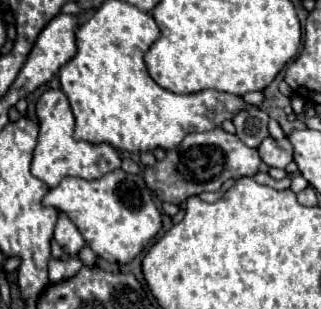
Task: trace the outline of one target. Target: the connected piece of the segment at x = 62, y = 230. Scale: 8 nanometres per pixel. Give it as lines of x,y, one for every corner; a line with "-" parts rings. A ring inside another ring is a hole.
65,212
59,214
59,222
57,222
57,226
55,226
55,240
57,240
57,242
61,244
61,248
63,248
67,254
71,254
71,256
75,256
75,254
85,246
83,236
79,234
77,226
69,220
69,216
67,216

